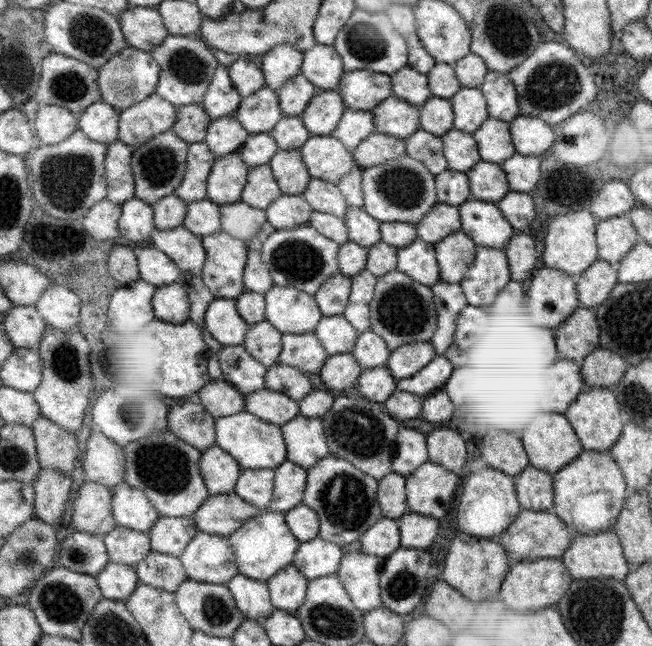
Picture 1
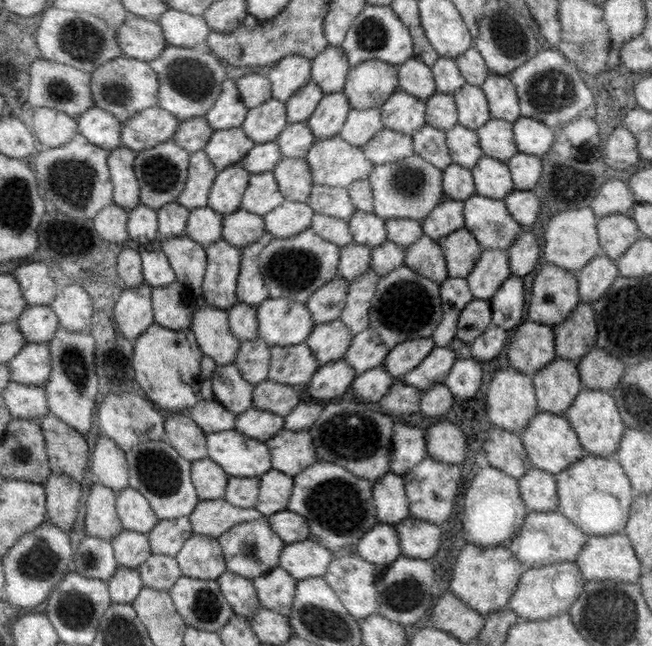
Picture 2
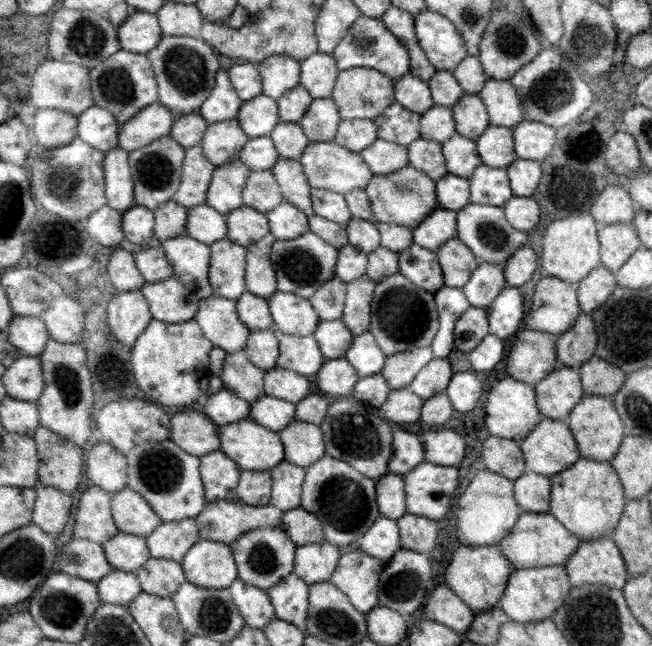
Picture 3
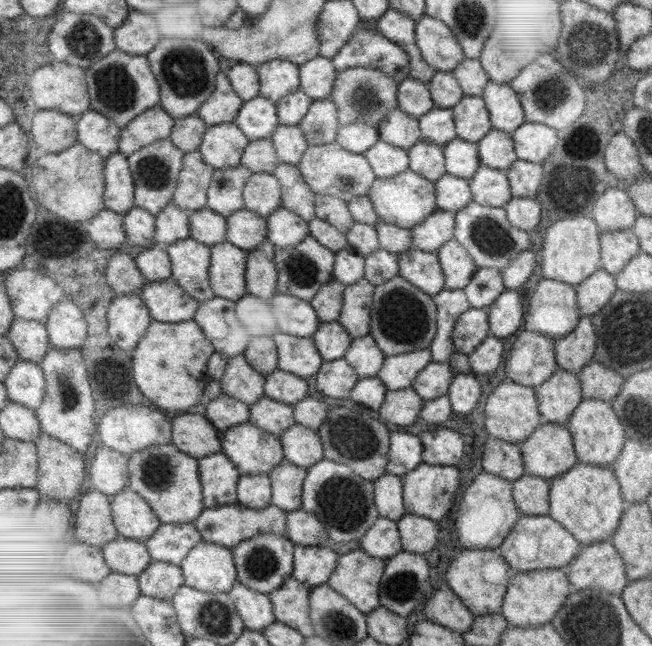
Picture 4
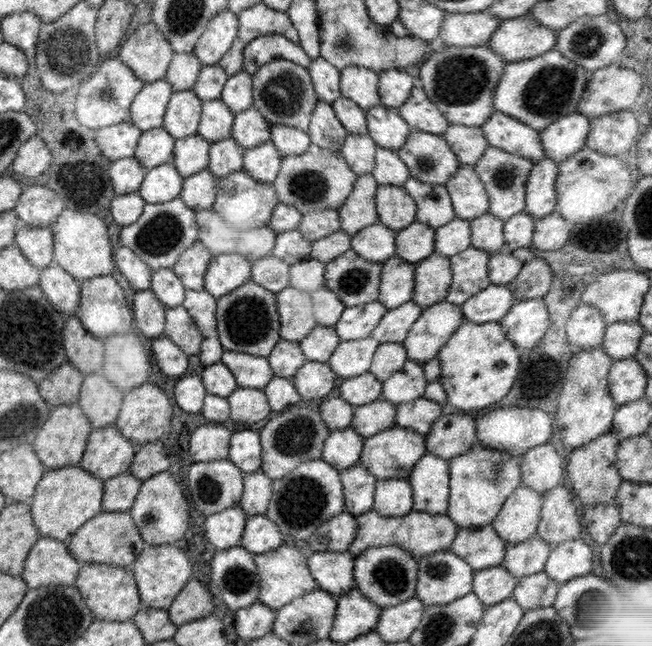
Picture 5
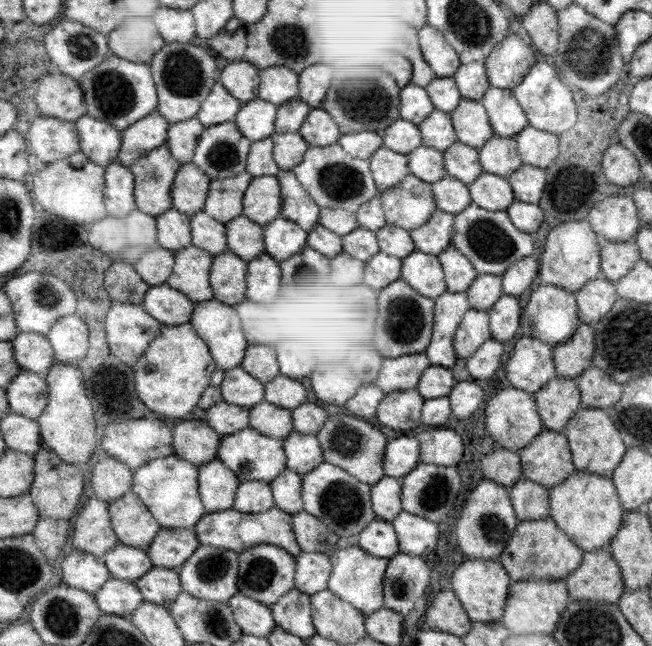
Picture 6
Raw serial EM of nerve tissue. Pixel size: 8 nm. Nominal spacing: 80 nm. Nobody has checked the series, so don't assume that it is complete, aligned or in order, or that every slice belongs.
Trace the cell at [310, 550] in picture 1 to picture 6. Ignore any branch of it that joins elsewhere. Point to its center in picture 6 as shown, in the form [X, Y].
[314, 571]

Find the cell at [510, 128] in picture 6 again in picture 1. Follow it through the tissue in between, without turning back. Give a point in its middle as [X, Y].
[499, 90]

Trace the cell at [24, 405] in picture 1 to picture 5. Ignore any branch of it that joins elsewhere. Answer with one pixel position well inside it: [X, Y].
[633, 419]

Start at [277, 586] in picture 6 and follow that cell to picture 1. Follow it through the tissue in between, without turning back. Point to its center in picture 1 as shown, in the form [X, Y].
[264, 546]

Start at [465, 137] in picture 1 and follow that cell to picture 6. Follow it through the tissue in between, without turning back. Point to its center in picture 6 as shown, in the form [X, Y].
[463, 162]

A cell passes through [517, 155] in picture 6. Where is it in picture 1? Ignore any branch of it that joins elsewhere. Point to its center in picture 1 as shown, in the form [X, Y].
[496, 144]

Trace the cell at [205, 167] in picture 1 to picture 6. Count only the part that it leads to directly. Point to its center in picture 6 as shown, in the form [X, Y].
[192, 187]

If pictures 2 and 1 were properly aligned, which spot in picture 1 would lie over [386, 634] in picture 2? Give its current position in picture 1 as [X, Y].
[387, 625]

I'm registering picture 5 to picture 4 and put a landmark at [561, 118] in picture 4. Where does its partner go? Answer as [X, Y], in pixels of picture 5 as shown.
[93, 117]

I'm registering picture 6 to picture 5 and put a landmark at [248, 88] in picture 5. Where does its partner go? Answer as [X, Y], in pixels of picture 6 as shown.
[403, 97]

